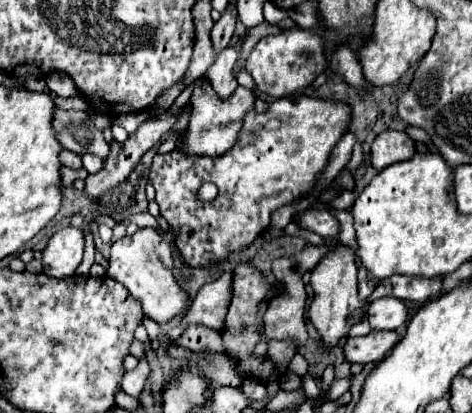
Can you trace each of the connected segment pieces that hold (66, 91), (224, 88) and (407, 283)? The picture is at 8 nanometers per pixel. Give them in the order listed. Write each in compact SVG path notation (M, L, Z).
M47 73L45 79L47 79L47 87L59 97L71 97L79 93L71 77L67 77L65 73Z
M229 45L227 49L221 51L221 55L217 57L217 61L215 61L215 63L209 67L209 71L207 71L207 77L209 77L215 93L217 93L221 99L227 99L227 97L233 95L235 89L239 87L239 85L237 85L237 79L233 77L235 59L237 59L237 49L235 49L235 45Z
M389 277L375 287L375 291L369 297L369 303L381 297L397 297L401 301L415 301L417 305L423 305L441 291L441 281L441 277Z

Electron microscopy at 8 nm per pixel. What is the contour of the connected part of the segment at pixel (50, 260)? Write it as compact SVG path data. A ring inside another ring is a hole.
M77 227L57 231L43 251L43 273L49 277L71 277L83 259L85 235Z

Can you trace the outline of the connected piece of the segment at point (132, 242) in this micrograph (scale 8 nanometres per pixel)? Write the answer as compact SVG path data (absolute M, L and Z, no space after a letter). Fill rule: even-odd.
M139 229L135 235L119 239L111 245L107 277L119 281L129 291L129 295L141 303L143 315L157 323L169 323L173 317L181 315L183 309L189 305L187 291L175 279L173 267L175 239L177 233L173 229L169 231Z

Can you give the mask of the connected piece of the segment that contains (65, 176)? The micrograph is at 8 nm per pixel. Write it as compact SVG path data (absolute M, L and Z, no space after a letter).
M63 167L63 169L61 169L61 179L63 179L63 185L71 187L75 179L85 179L85 169L73 171L73 169L67 169L67 167Z

